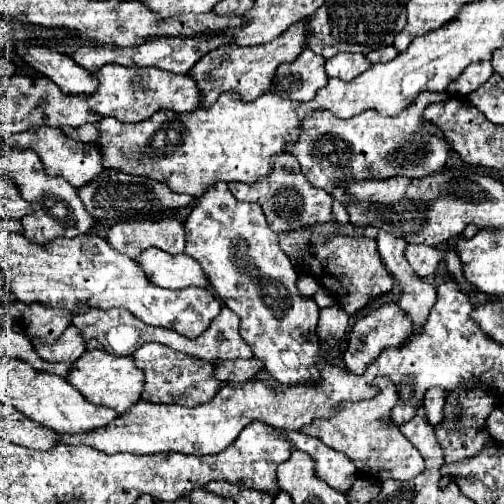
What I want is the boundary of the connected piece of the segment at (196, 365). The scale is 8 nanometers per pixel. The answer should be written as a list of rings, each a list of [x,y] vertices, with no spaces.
[[[146,342],[138,346],[138,350],[132,356],[136,366],[146,376],[142,400],[152,404],[200,406],[210,402],[222,384],[214,376],[214,366],[216,366],[214,362],[202,362],[202,358],[190,358],[190,354],[178,354],[176,350],[170,350],[170,346]]]

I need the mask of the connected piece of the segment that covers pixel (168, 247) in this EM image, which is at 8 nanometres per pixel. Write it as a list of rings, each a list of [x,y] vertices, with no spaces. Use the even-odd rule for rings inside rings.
[[[178,220],[118,222],[110,228],[106,240],[114,250],[130,258],[138,258],[138,254],[148,248],[160,248],[176,256],[182,254],[186,246],[184,226]]]

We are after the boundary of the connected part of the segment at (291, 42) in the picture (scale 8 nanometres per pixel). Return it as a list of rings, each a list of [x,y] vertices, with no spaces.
[[[296,22],[294,26],[290,26],[290,30],[286,30],[276,40],[266,42],[266,44],[238,46],[238,44],[230,42],[230,44],[224,44],[224,46],[218,46],[218,48],[210,50],[190,70],[190,76],[198,82],[198,88],[202,90],[202,96],[204,96],[202,106],[214,104],[216,98],[222,92],[236,92],[246,102],[256,100],[258,96],[262,96],[264,92],[270,90],[276,68],[282,62],[290,62],[290,60],[298,58],[298,54],[304,50],[306,42],[308,42],[308,24],[306,22]]]

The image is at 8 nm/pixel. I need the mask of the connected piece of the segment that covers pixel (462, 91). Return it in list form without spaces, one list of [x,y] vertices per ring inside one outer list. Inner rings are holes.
[[[480,62],[480,64],[470,64],[458,80],[454,80],[446,90],[450,94],[460,94],[460,96],[466,96],[470,92],[474,92],[480,84],[484,84],[490,76],[494,74],[492,66],[488,62]]]

